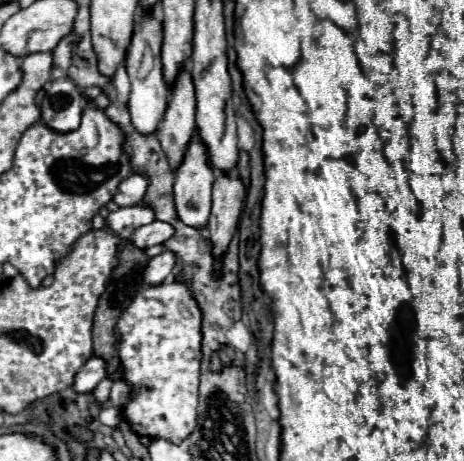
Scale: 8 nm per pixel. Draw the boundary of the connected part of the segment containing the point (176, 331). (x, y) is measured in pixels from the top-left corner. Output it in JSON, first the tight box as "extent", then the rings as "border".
{"extent":[116,278,202,442],"border":[[[168,278],[160,286],[140,288],[128,310],[116,322],[118,358],[122,380],[134,388],[134,396],[122,408],[122,416],[138,436],[184,442],[196,428],[200,358],[202,358],[202,312],[186,282]]]}

